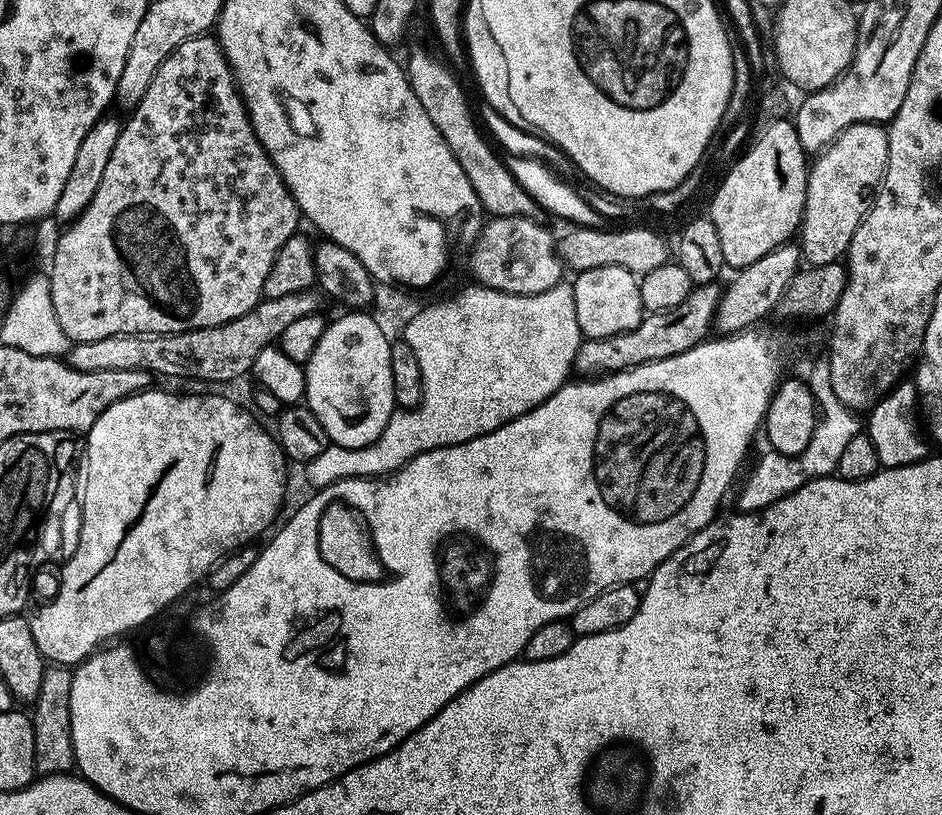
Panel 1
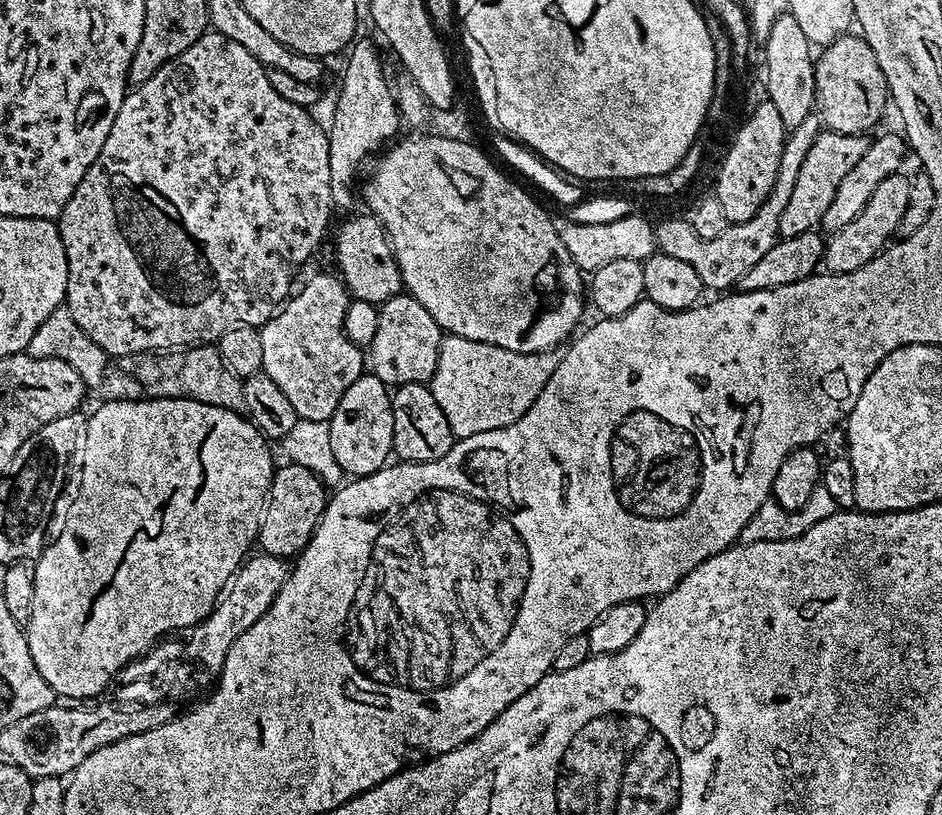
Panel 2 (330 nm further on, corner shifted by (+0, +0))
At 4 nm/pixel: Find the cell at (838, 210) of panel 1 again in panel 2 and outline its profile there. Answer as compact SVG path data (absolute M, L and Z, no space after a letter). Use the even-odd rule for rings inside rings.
M897 174L883 180L875 188L874 194L870 194L870 202L862 206L862 214L858 214L858 218L854 218L850 226L842 226L827 237L823 267L829 273L839 274L856 272L866 266L866 262L883 252L889 241L896 236L898 222L902 222L902 214L906 214L906 202L910 202L910 179L907 175Z

